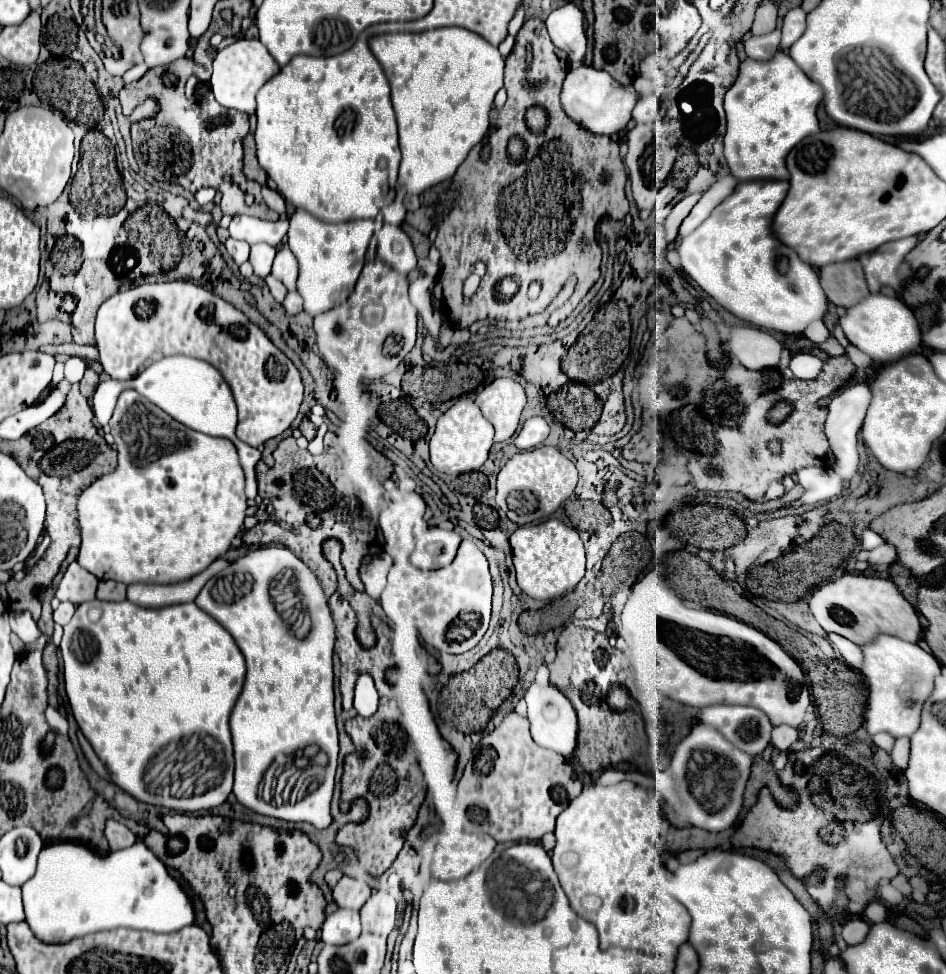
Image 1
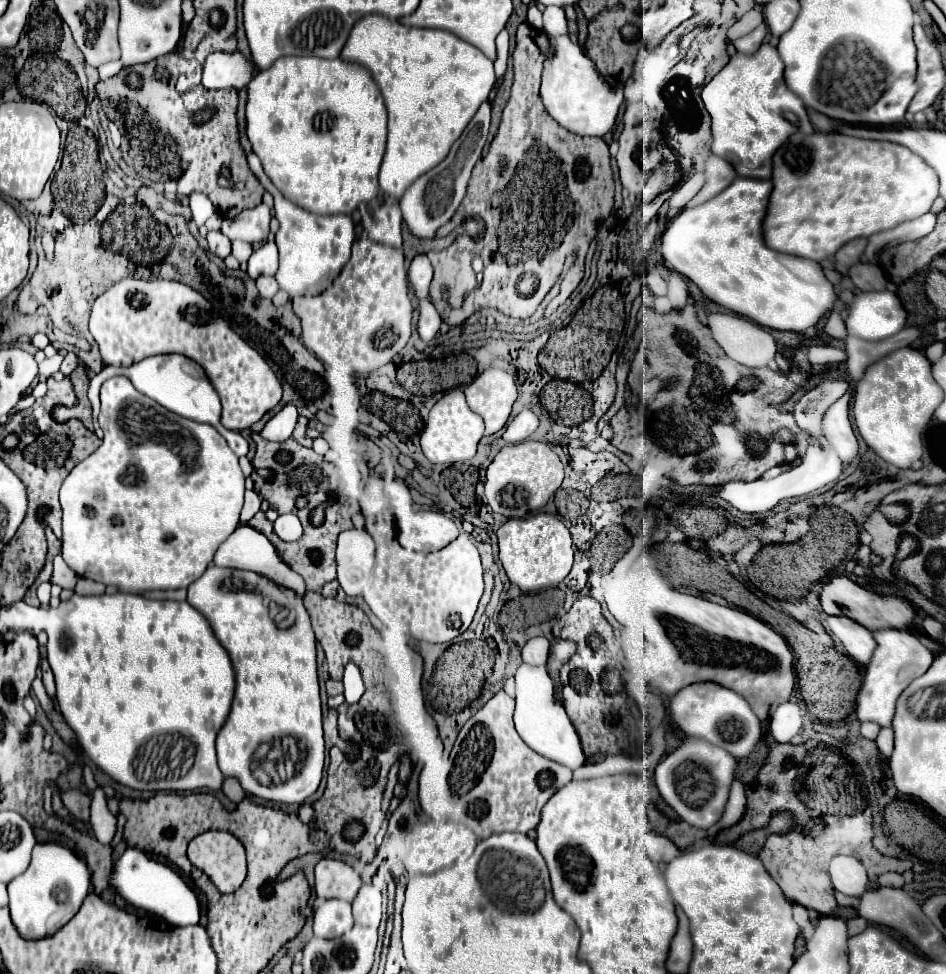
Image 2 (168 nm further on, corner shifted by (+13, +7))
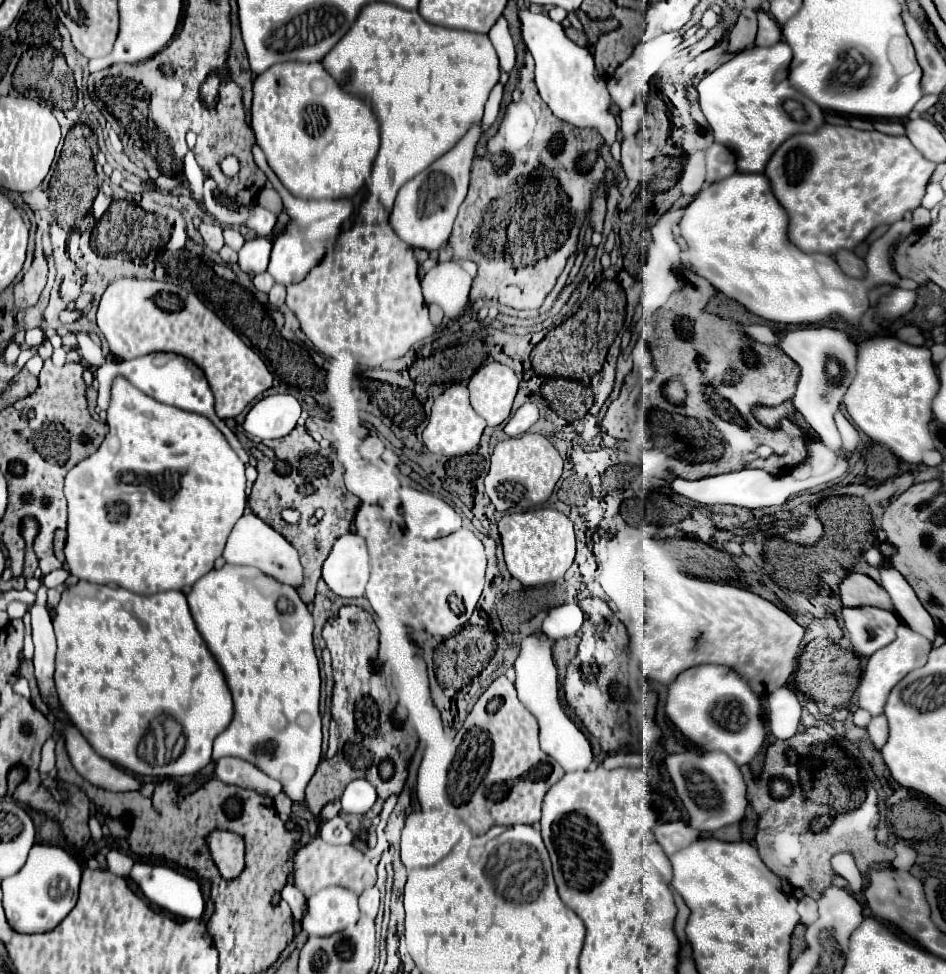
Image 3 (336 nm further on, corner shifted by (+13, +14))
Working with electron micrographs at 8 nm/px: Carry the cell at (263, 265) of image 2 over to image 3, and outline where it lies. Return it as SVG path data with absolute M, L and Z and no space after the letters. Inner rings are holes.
M256 237L252 241L246 241L244 247L238 251L238 265L248 275L258 275L268 269L272 253L272 241L266 237Z

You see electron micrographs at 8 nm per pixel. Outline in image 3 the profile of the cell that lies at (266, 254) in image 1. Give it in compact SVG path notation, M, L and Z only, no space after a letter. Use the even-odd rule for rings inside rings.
M226 227L226 229L224 229L224 241L226 241L226 245L232 247L234 251L240 251L242 245L244 245L244 237L242 237L236 229L232 229L232 227Z

